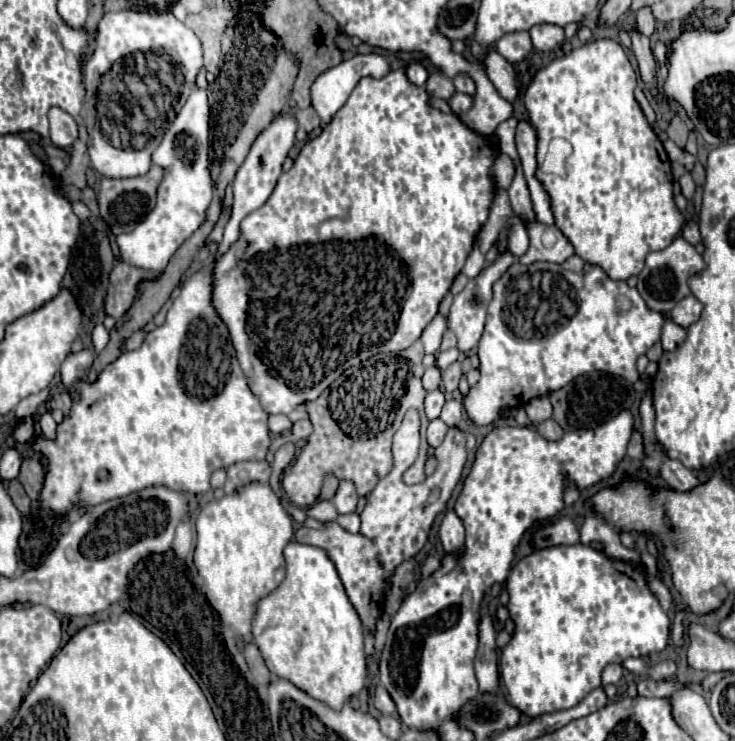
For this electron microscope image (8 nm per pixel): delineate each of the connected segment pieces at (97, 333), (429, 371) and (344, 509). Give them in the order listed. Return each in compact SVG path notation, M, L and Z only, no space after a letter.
M97 324L91 332L91 340L93 340L93 350L101 352L105 348L105 344L109 342L109 330L105 330L103 324Z
M437 366L425 368L423 388L425 388L427 392L431 392L431 390L435 390L435 388L439 388L439 386L441 386L441 372L439 372L439 368L437 368Z
M341 480L339 482L339 488L333 496L333 504L335 508L339 510L339 514L349 514L349 512L355 512L355 506L357 506L357 492L355 492L355 486L351 480Z

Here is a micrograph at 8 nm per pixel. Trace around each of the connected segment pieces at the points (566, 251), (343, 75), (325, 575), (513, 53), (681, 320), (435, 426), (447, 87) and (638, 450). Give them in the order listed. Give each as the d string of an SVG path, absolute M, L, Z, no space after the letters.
M539 222L525 224L525 226L531 238L531 244L529 244L529 250L519 258L521 264L531 264L537 260L563 264L569 256L573 256L571 242L555 226L547 226Z
M355 54L349 60L343 60L341 64L325 70L323 74L319 74L315 78L315 82L311 84L311 106L315 108L315 112L319 114L319 118L323 122L329 122L333 118L333 114L347 102L351 90L355 88L355 84L365 78L365 76L373 76L373 78L381 78L383 72L389 72L389 62L385 56L381 54Z
M289 542L283 550L287 576L281 586L257 604L253 618L255 644L271 674L285 678L311 698L341 710L367 680L363 624L345 594L329 556L317 546Z
M515 32L515 34L505 34L503 38L497 40L497 52L505 56L509 62L519 62L531 52L531 38L529 32Z
M691 294L687 298L683 298L681 302L677 302L677 306L671 310L673 322L677 322L683 328L689 328L693 322L697 322L699 314L701 314L701 304Z
M441 418L431 420L429 428L427 428L427 442L429 442L429 446L437 448L441 444L441 438L445 438L445 430L447 430L447 424L441 422Z
M441 70L433 72L433 74L427 78L425 90L429 92L429 96L435 96L435 98L443 98L443 100L449 100L449 98L455 94L455 86L453 86L453 80L451 80L449 76L445 76Z
M637 430L633 432L631 442L629 442L629 448L627 448L627 454L631 458L637 458L637 460L643 458L643 438L641 438L641 432L637 432Z

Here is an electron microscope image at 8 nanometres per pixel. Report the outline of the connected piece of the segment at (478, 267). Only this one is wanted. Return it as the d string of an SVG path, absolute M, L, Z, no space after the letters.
M475 246L473 250L471 250L471 254L467 256L467 262L465 262L465 266L463 266L463 274L465 276L469 276L469 278L475 278L479 272L483 270L483 254L479 252L479 248Z

